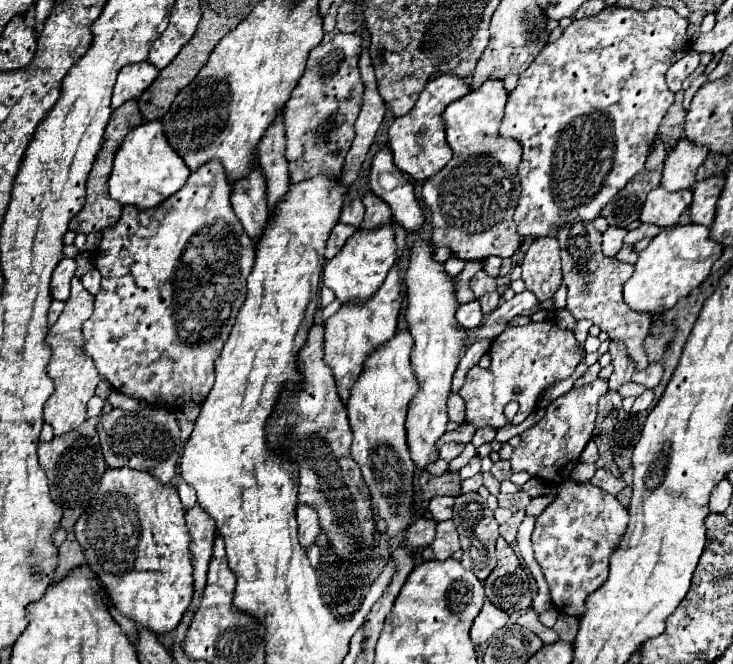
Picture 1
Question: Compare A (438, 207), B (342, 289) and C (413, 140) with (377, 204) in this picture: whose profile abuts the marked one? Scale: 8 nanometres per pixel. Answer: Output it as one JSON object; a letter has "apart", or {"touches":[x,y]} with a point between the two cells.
{"A":"apart","B":{"touches":[375,227]},"C":"apart"}

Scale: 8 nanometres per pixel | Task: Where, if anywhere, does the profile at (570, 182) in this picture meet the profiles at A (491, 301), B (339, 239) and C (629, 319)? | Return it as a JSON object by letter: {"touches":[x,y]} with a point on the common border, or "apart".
{"A":"apart","B":"apart","C":{"touches":[564,226]}}

